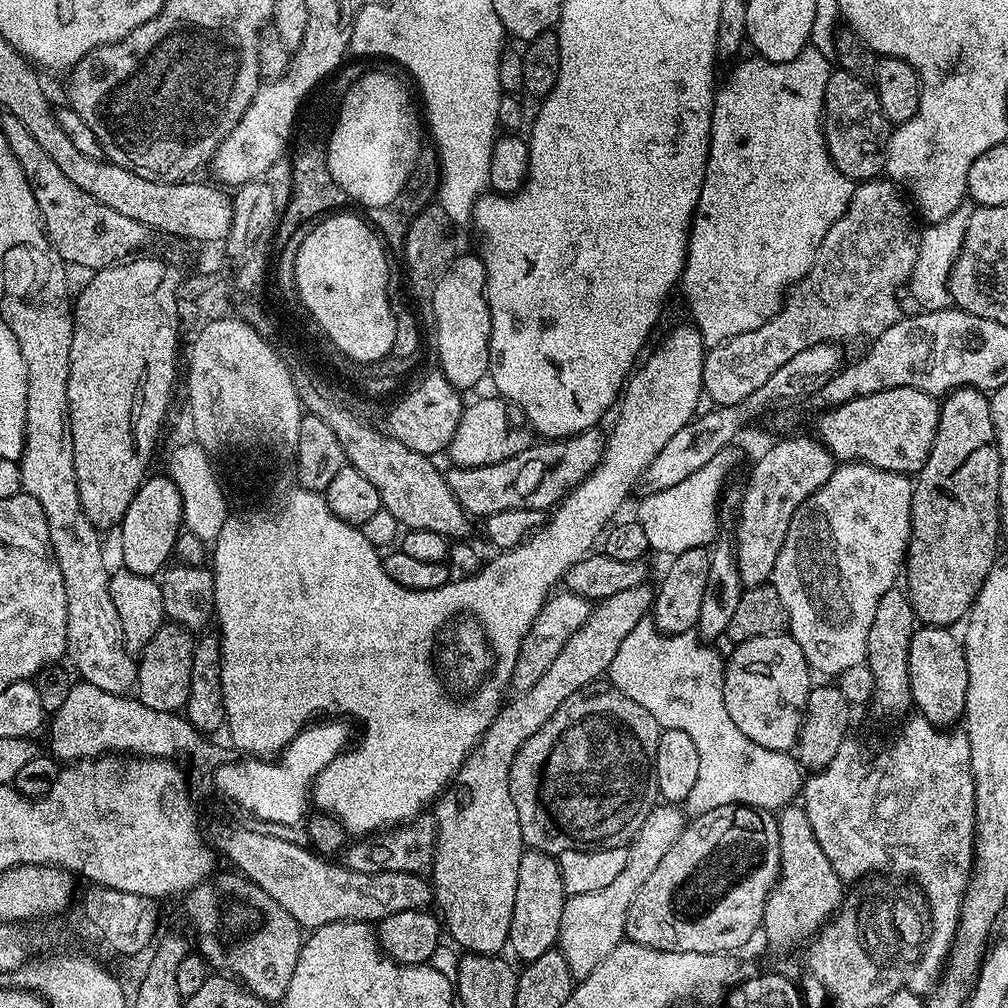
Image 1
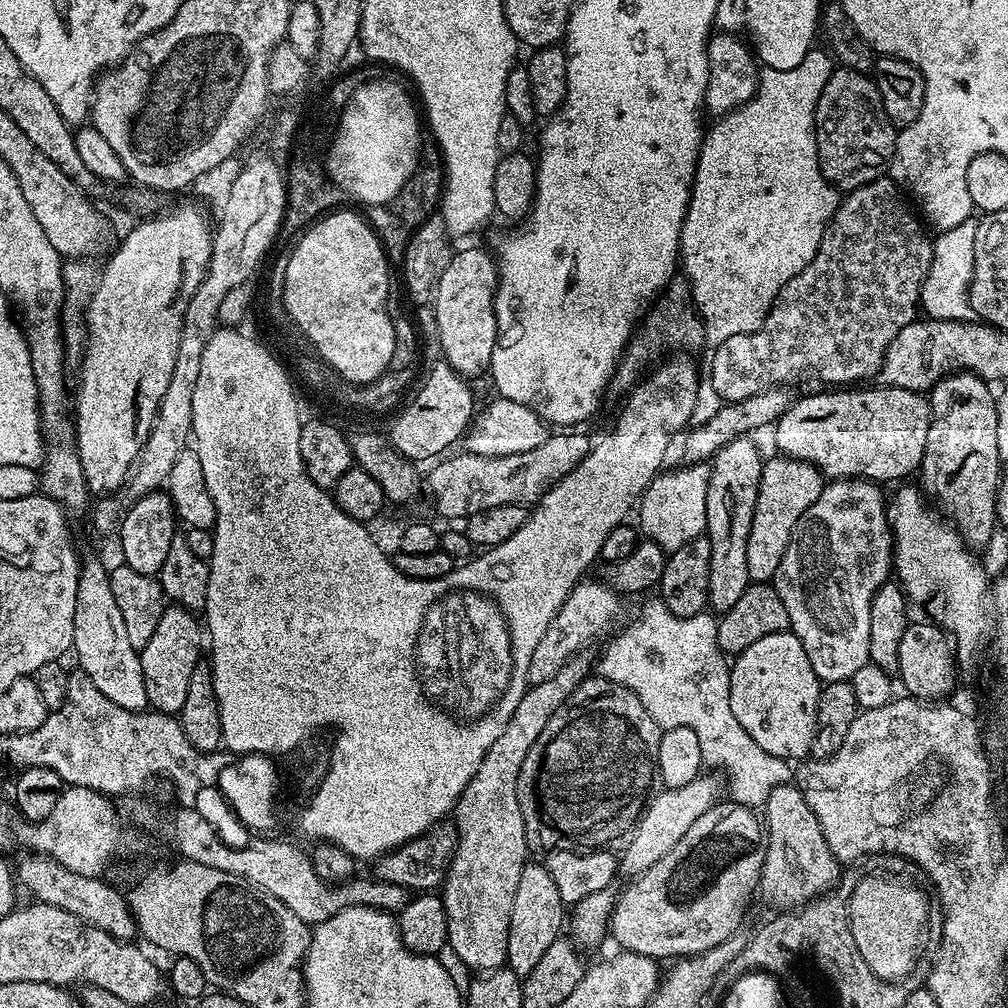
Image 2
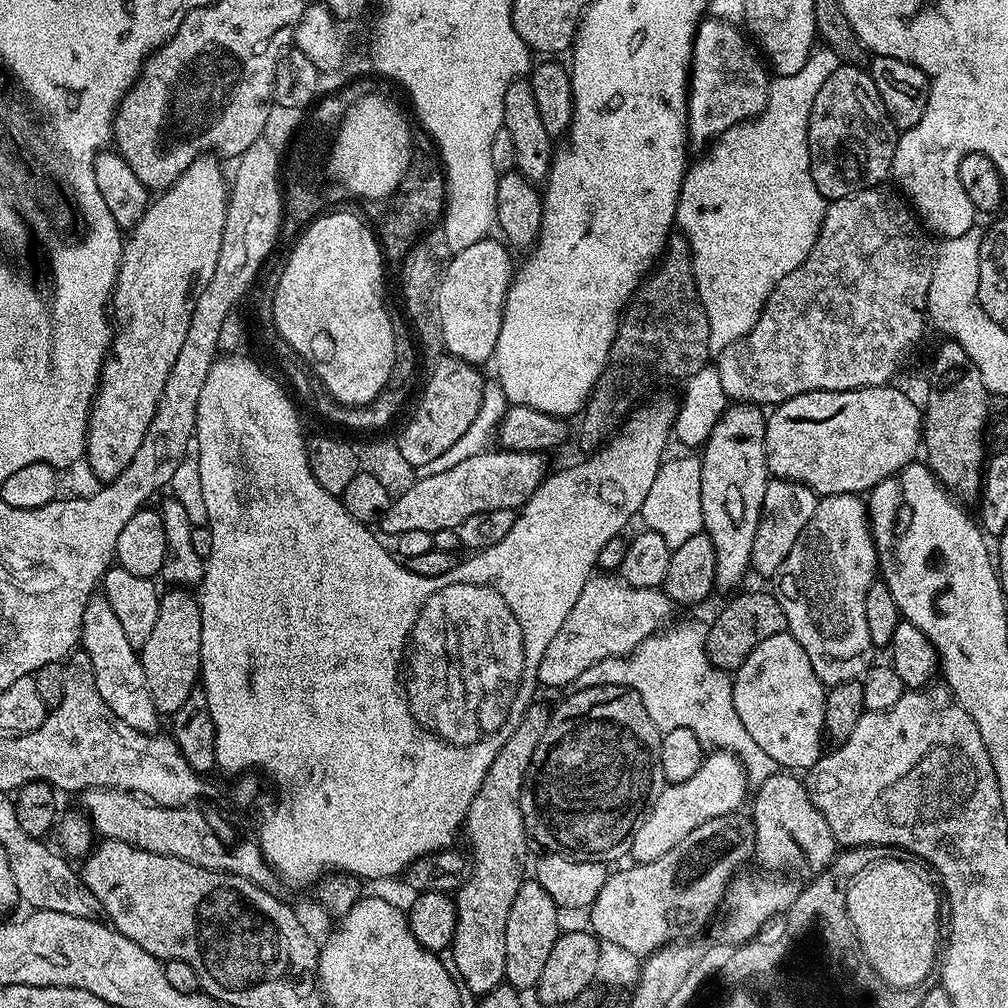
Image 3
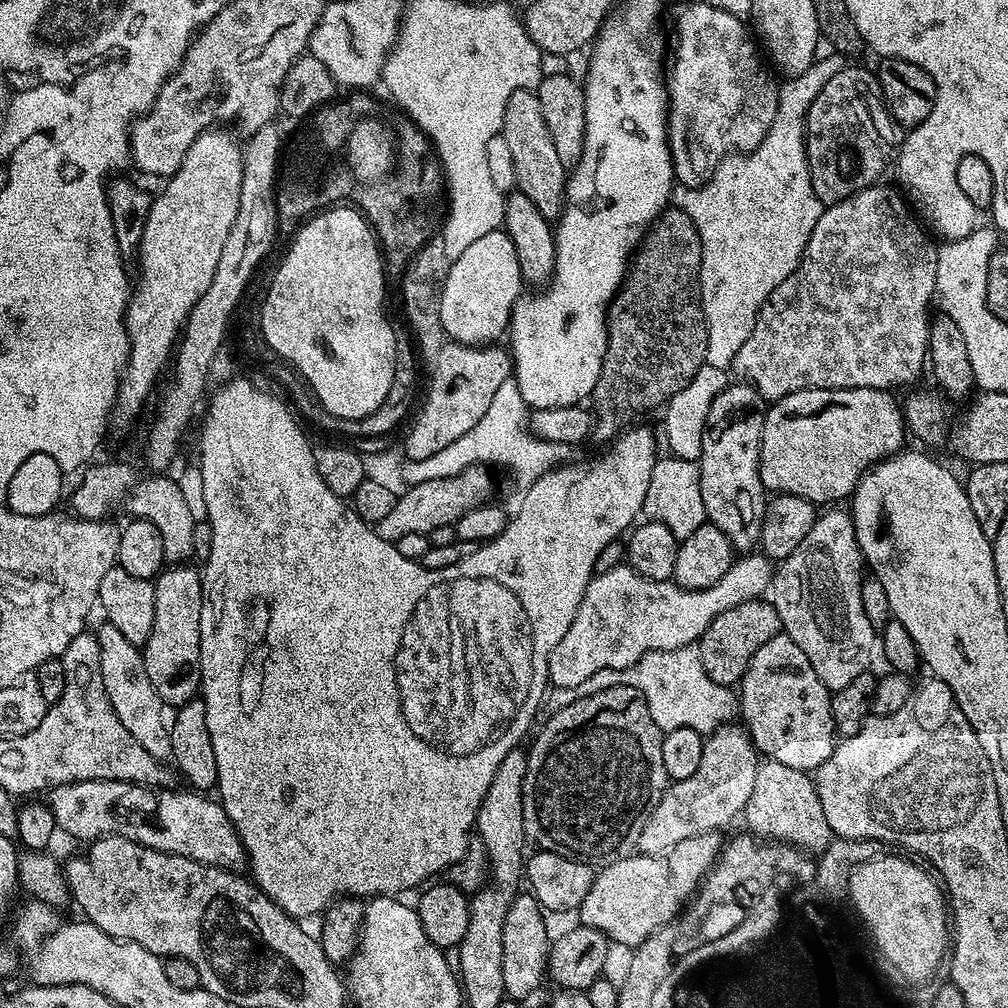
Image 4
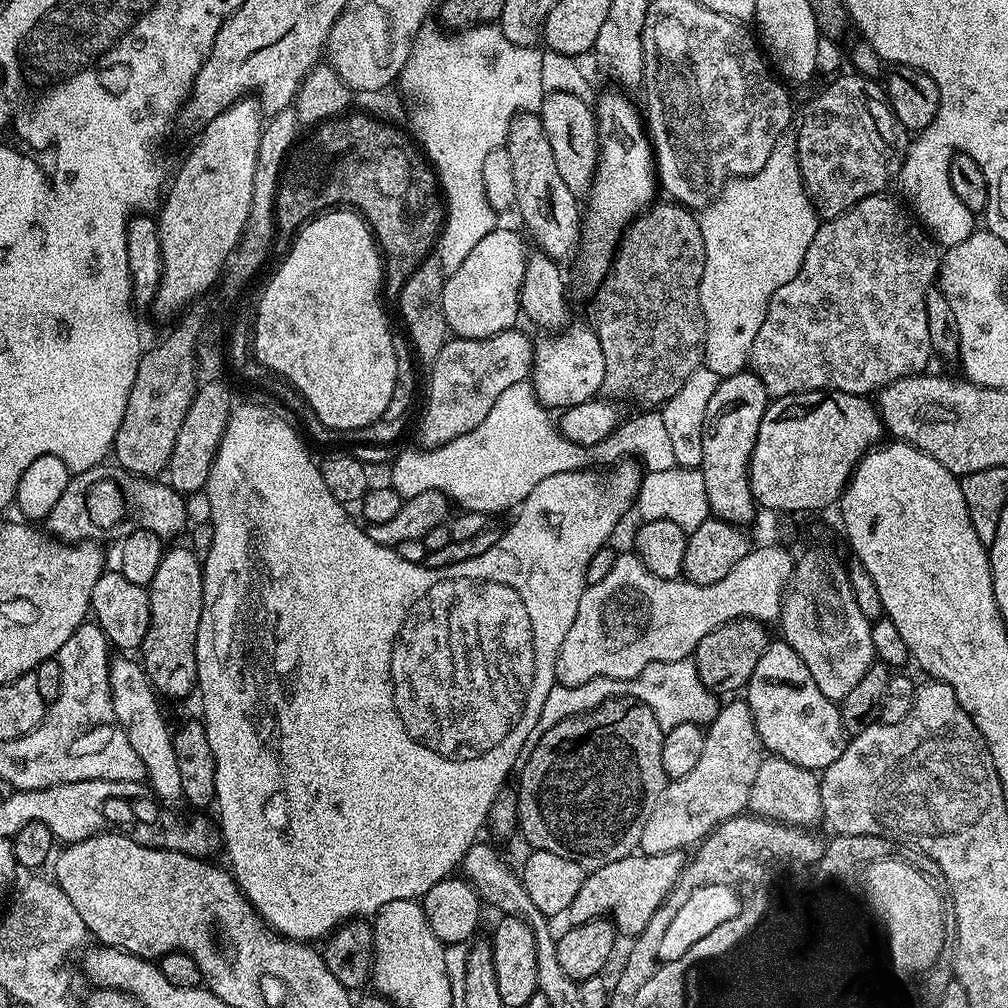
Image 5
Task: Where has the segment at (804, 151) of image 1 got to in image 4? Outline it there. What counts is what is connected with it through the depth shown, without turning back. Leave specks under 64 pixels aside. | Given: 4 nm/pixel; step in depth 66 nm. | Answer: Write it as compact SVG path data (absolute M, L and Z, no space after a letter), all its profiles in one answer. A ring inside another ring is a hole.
M834 54L830 58L816 59L806 74L785 79L784 84L779 85L780 97L774 122L755 150L725 156L707 181L695 188L680 186L675 189L675 207L681 208L690 222L694 222L702 242L700 305L708 327L704 362L710 366L731 369L734 354L742 350L742 342L746 342L746 338L750 338L750 330L754 330L760 307L783 280L794 274L806 250L806 242L810 242L810 234L824 213L825 205L821 204L818 194L814 194L814 186L810 182L804 120L822 86L826 86L826 82L830 82L830 78L834 78L834 74L844 67L845 57Z

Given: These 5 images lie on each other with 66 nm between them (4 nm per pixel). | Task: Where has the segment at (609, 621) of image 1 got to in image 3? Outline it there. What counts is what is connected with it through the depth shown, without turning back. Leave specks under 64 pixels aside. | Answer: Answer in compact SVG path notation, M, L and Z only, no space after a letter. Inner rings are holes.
M534 702L526 710L518 730L506 738L502 750L474 798L466 817L466 833L472 843L470 852L470 875L456 889L456 929L452 939L450 955L456 963L455 975L470 986L472 996L479 998L498 985L505 983L506 970L506 918L510 906L518 895L518 886L526 879L524 863L528 860L530 837L524 831L524 819L520 809L520 791L524 789L524 779L534 750L546 734L549 709L540 702Z

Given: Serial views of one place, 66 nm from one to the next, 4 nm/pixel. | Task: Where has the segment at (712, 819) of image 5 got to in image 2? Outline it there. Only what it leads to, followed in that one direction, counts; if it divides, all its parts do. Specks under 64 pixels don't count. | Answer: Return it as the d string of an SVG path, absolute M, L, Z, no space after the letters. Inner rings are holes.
M707 774L696 776L694 782L686 782L686 786L657 791L649 799L644 815L627 837L628 849L625 850L624 857L619 857L619 871L623 875L625 872L625 877L635 878L650 870L650 866L654 866L658 858L663 858L670 854L670 850L674 850L674 842L678 842L678 838L682 838L682 834L686 834L686 830L690 830L690 826L694 826L694 822L702 818L702 814L706 814L706 810L710 810L717 800L716 784Z

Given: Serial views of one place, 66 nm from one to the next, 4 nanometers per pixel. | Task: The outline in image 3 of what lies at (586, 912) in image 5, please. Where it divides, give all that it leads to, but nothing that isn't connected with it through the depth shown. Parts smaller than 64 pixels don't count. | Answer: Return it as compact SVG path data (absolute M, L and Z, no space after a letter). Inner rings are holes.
M719 816L710 822L702 822L702 826L690 830L690 834L686 834L678 846L666 850L662 858L654 858L654 862L645 864L633 863L632 868L624 868L621 872L613 871L592 903L591 931L600 940L614 942L637 958L645 958L666 944L691 937L691 932L698 931L716 910L718 912L724 903L728 883L747 865L744 863L748 856L750 860L753 855L753 837L747 831L744 833L734 821L735 819Z

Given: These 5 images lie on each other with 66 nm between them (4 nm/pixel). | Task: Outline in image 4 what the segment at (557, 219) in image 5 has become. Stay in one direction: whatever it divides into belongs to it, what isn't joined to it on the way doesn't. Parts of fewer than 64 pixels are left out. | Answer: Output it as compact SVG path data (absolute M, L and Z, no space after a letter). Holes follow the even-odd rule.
M519 88L514 90L514 94L510 94L506 102L502 134L514 161L516 188L522 194L526 194L526 198L530 198L534 206L538 206L540 216L548 222L555 221L564 209L566 166L558 158L554 142L550 142L550 130L546 127L546 118L542 118L542 102L538 102L533 89Z

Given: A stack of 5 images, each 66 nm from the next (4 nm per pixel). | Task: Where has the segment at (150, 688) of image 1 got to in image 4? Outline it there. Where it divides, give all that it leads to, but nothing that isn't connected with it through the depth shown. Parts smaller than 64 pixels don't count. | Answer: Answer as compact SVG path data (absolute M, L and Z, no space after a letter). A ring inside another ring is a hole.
M168 566L155 577L154 626L150 638L142 646L146 674L150 674L150 686L166 706L179 706L187 700L197 699L200 691L200 623L202 622L202 598L204 586L202 576L192 566Z

